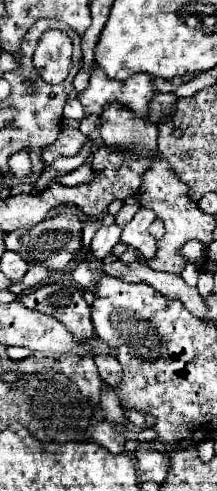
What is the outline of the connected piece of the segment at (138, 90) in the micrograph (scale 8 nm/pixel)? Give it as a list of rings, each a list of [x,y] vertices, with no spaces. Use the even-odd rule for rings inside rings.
[[[95,68],[91,74],[91,84],[77,98],[83,104],[85,114],[101,114],[105,102],[119,102],[145,118],[149,114],[149,102],[153,98],[151,76],[133,74],[127,80],[111,80],[103,72],[103,68]]]

